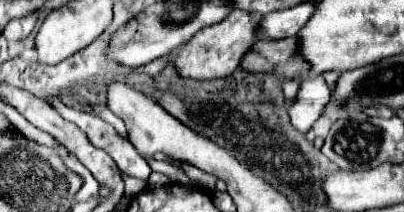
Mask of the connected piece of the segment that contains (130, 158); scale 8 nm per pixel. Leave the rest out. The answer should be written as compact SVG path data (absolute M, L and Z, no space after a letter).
M53 101L53 107L59 111L59 115L63 119L75 123L97 149L103 149L105 153L109 153L125 175L131 175L131 177L137 177L143 181L149 179L151 167L137 153L133 143L129 139L121 137L113 125L109 125L107 121L103 121L97 115L89 115L89 113L77 111L73 107L67 107L61 101Z

